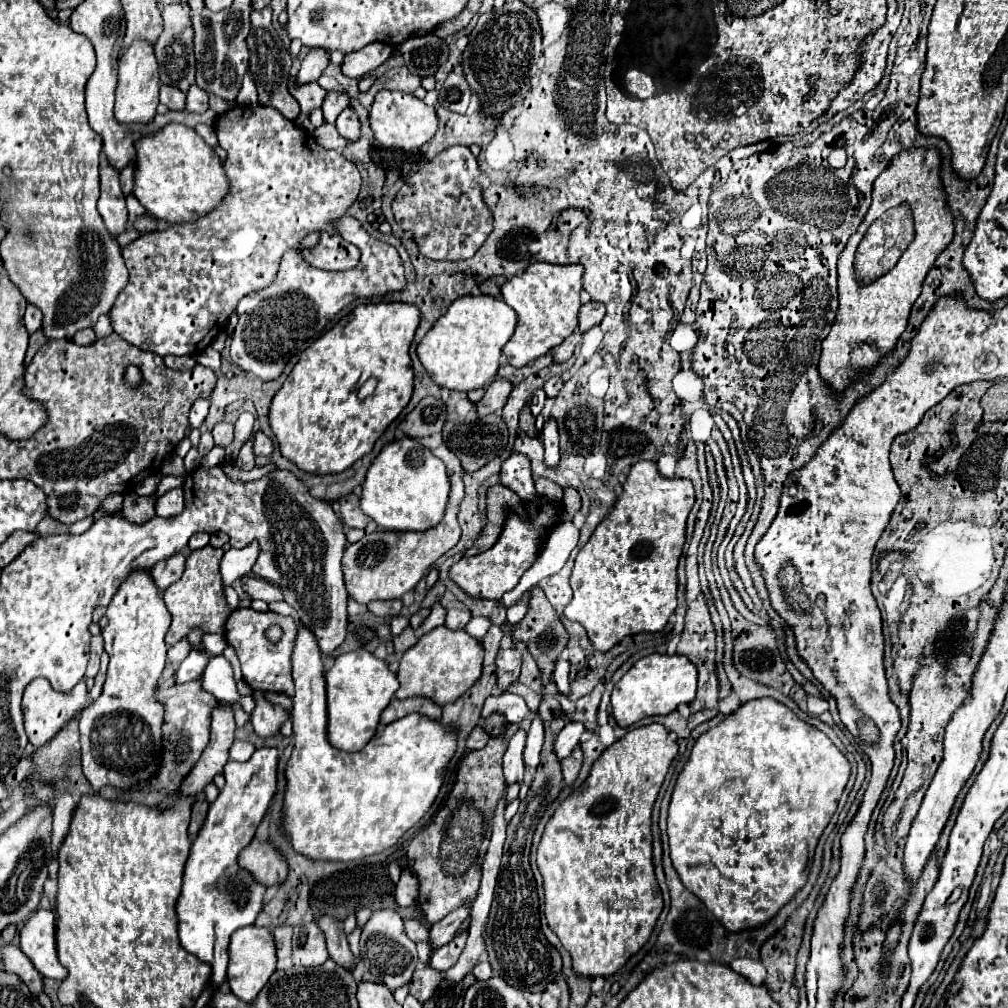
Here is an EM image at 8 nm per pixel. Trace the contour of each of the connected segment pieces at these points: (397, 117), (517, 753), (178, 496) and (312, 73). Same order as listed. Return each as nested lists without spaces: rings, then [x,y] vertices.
[[[379,91],[371,105],[369,125],[373,129],[375,139],[389,149],[403,149],[403,151],[417,151],[421,145],[431,141],[437,131],[437,115],[435,109],[425,105],[411,93],[401,91]]]
[[[519,727],[517,733],[511,737],[509,747],[507,747],[505,755],[503,755],[503,773],[505,773],[505,781],[507,783],[517,783],[517,781],[521,783],[523,781],[525,737],[527,737],[527,731],[523,727]]]
[[[171,489],[163,497],[157,499],[157,515],[159,517],[173,517],[183,511],[183,489]]]
[[[311,49],[309,55],[303,59],[295,81],[297,83],[317,81],[317,77],[321,77],[321,73],[327,65],[329,65],[329,53],[325,53],[325,49]]]

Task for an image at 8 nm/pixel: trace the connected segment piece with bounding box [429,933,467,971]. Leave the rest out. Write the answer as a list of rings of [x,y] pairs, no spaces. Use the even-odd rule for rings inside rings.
[[[459,933],[453,941],[449,941],[447,945],[443,945],[441,949],[437,949],[437,953],[431,955],[431,967],[437,969],[437,971],[447,971],[449,967],[453,967],[465,947],[465,939],[467,939],[467,933]]]

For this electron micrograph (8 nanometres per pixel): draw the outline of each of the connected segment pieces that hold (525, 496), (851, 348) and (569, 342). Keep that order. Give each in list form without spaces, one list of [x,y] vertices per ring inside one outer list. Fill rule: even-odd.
[[[513,453],[507,461],[501,465],[501,483],[509,489],[513,489],[521,501],[533,501],[537,497],[537,491],[533,487],[533,475],[529,467],[529,459],[525,455]]]
[[[909,149],[897,155],[891,165],[875,179],[873,183],[873,203],[859,225],[851,235],[849,243],[839,255],[839,309],[835,323],[829,335],[821,343],[819,359],[819,377],[825,381],[825,387],[831,389],[833,397],[845,397],[845,389],[857,383],[863,375],[871,373],[873,367],[881,363],[883,357],[895,351],[897,339],[907,327],[907,319],[915,299],[921,295],[921,285],[927,271],[933,267],[935,257],[951,243],[953,239],[953,217],[947,209],[945,195],[939,183],[939,153],[935,149]],[[907,203],[913,213],[915,237],[909,243],[907,251],[901,255],[897,265],[875,283],[859,287],[853,273],[853,257],[859,241],[863,239],[867,227],[879,219],[887,209]]]
[[[579,331],[571,333],[559,347],[553,349],[553,359],[555,359],[557,363],[559,363],[559,361],[567,361],[567,359],[573,355],[573,349],[581,343],[581,339],[583,339],[583,335],[581,335]]]

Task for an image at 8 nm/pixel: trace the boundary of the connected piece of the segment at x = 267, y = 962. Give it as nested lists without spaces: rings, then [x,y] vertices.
[[[251,925],[251,927],[241,927],[237,933],[233,933],[231,943],[229,943],[229,969],[227,969],[227,983],[231,991],[243,999],[243,1001],[253,1001],[257,993],[265,987],[265,981],[275,973],[277,967],[277,953],[275,953],[275,937],[271,931]]]

